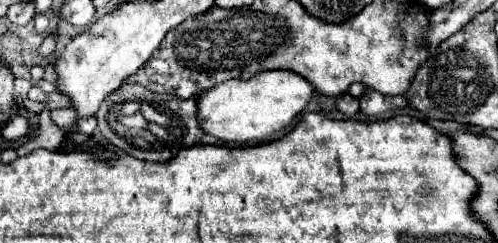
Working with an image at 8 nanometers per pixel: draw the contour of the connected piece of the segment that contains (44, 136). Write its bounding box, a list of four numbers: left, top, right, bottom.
[16,109,64,157]

